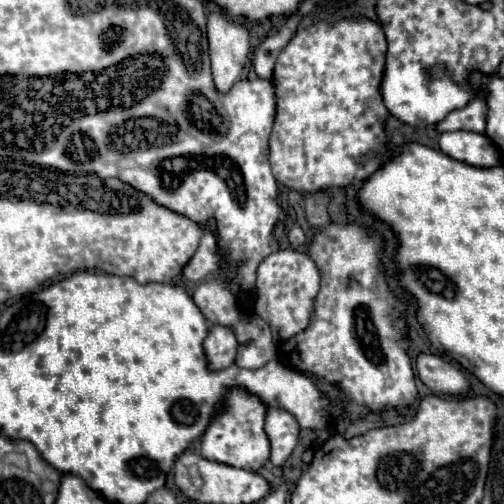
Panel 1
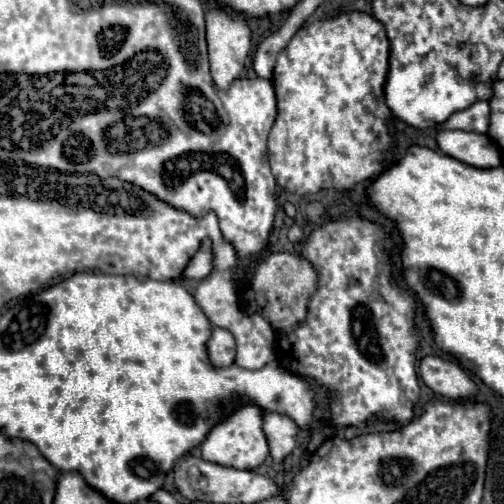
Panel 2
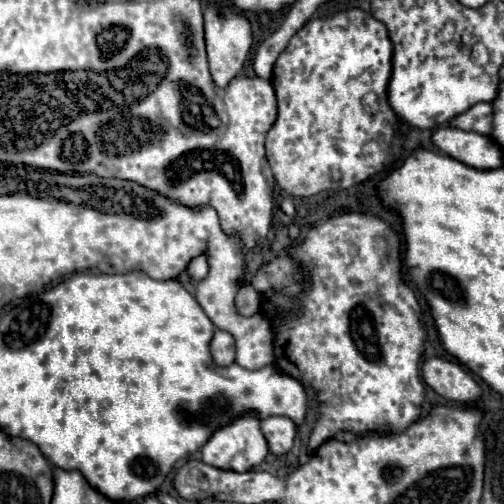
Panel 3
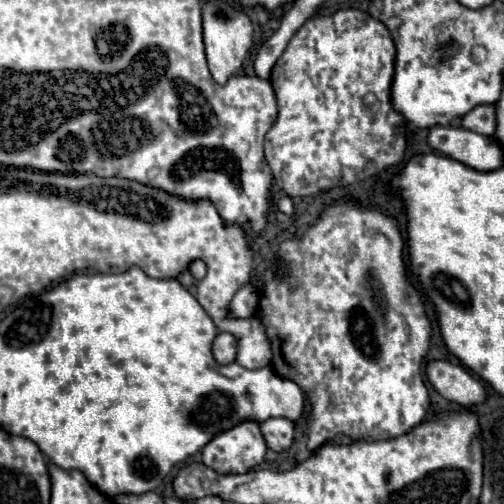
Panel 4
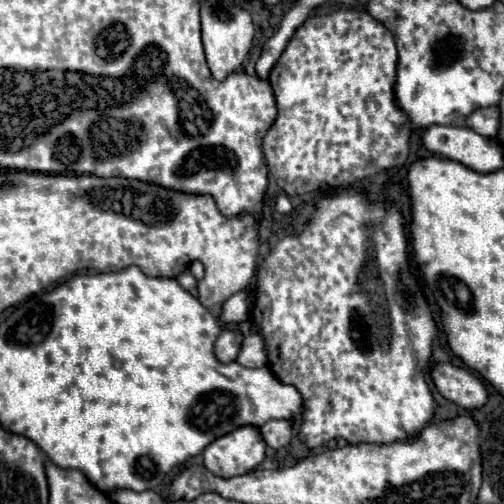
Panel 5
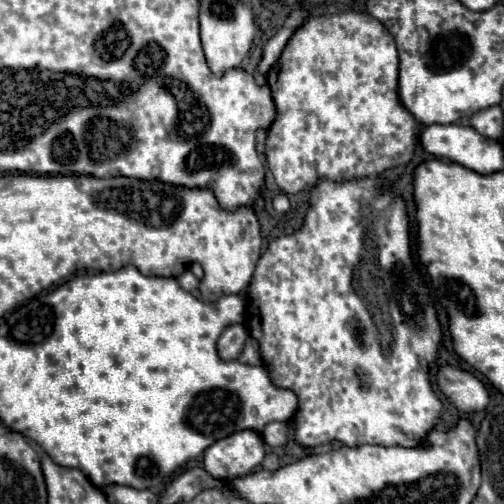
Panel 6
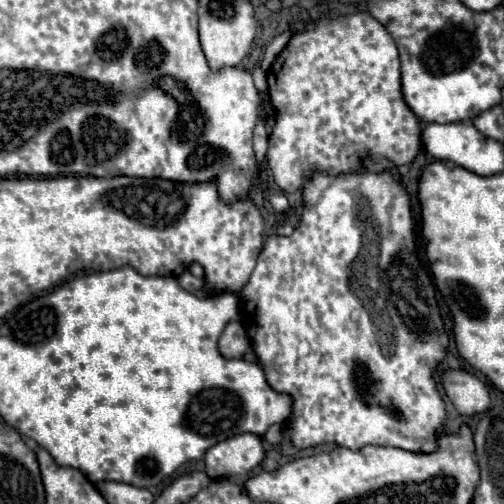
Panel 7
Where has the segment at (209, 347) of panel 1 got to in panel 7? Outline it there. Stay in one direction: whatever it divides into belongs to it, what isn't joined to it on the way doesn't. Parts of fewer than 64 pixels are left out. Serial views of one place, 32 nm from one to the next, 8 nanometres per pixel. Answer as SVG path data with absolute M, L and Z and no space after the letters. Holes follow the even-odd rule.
M230 322L218 340L218 348L224 358L242 358L248 348L248 334L244 326L240 322Z

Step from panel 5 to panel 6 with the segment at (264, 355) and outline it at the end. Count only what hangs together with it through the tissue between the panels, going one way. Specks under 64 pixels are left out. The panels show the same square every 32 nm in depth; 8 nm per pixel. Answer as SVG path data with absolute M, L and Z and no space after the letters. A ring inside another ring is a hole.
M248 334L248 340L244 344L244 350L238 358L242 364L252 364L252 366L262 366L264 360L260 360L260 342Z

